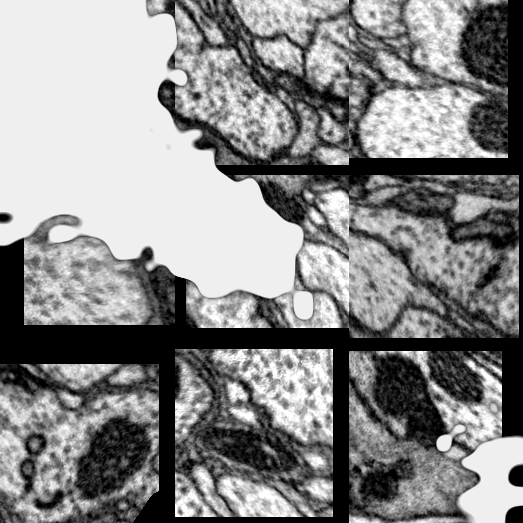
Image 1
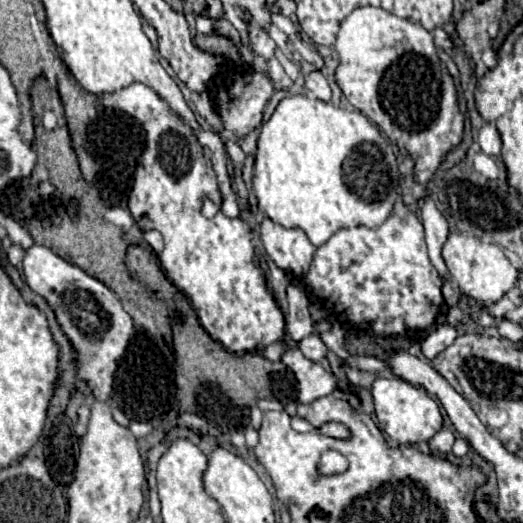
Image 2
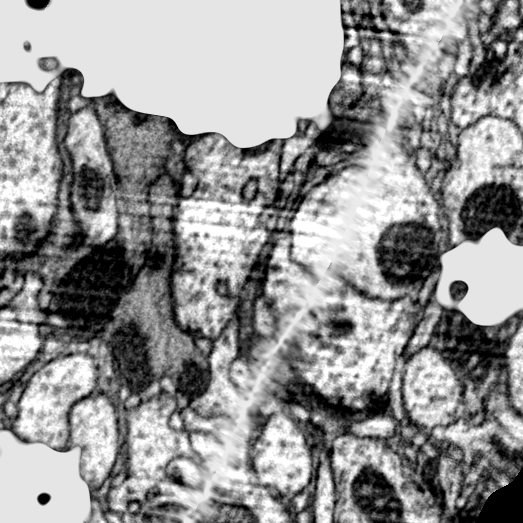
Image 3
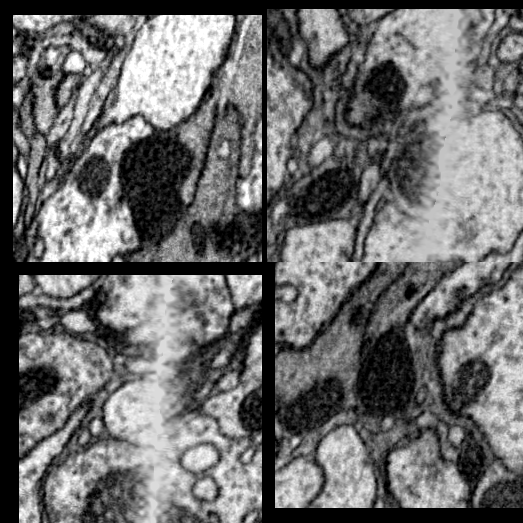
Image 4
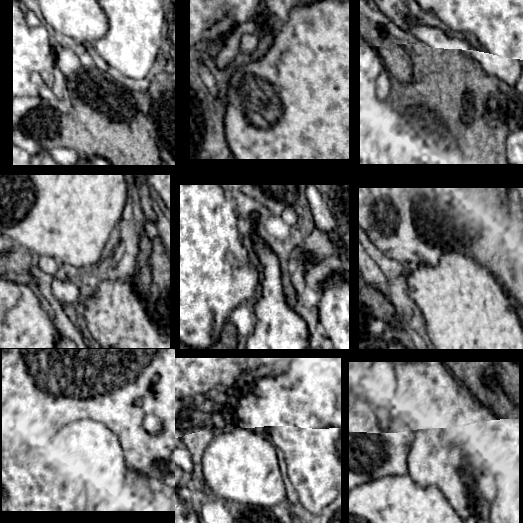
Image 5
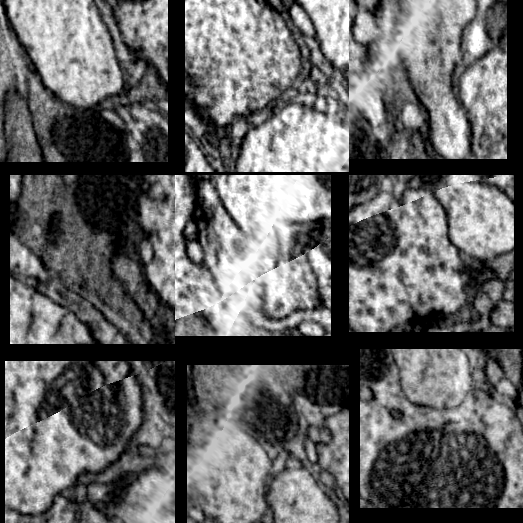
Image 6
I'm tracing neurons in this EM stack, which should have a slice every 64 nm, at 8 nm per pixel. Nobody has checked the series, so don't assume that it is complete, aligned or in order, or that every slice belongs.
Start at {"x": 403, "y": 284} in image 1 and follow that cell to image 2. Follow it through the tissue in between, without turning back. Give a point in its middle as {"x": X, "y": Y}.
{"x": 99, "y": 35}

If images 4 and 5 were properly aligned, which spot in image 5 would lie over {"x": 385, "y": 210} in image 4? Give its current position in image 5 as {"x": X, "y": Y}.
{"x": 312, "y": 507}

